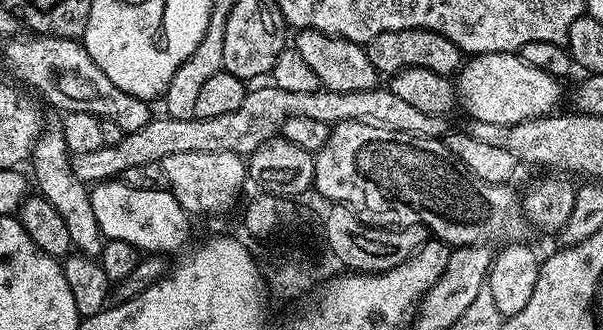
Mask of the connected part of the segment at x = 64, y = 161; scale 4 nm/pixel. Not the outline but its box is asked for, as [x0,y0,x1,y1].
[30,124,105,259]

